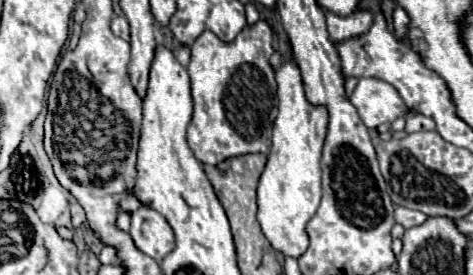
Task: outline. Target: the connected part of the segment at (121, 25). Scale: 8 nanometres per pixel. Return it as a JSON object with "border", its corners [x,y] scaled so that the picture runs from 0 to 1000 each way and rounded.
{"border":[[[239,58],[235,109],[239,109],[243,131],[252,131],[260,145],[273,145],[273,80],[268,80],[264,58]]]}

